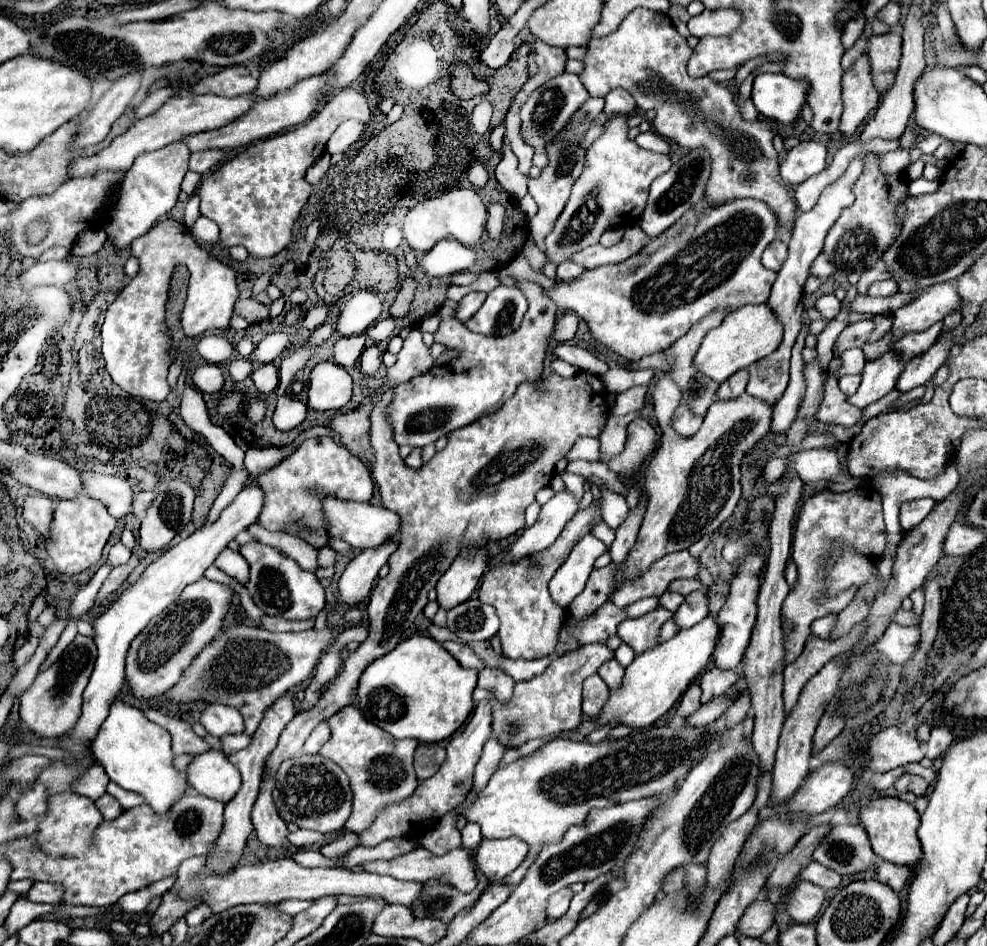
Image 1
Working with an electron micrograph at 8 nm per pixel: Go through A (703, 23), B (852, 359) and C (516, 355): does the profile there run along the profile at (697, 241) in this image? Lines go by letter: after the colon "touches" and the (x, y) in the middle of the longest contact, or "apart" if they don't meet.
A: apart
B: apart
C: touches (550, 301)

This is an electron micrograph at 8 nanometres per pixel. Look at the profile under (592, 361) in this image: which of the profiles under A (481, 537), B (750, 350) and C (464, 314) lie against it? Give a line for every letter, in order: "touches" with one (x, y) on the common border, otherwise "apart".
A: touches (592, 373)
B: apart
C: apart

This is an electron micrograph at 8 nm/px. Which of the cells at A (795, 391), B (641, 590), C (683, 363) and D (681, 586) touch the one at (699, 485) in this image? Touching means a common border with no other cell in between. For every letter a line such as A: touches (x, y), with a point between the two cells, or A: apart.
A: touches (770, 419)
B: touches (654, 562)
C: touches (675, 382)
D: apart

